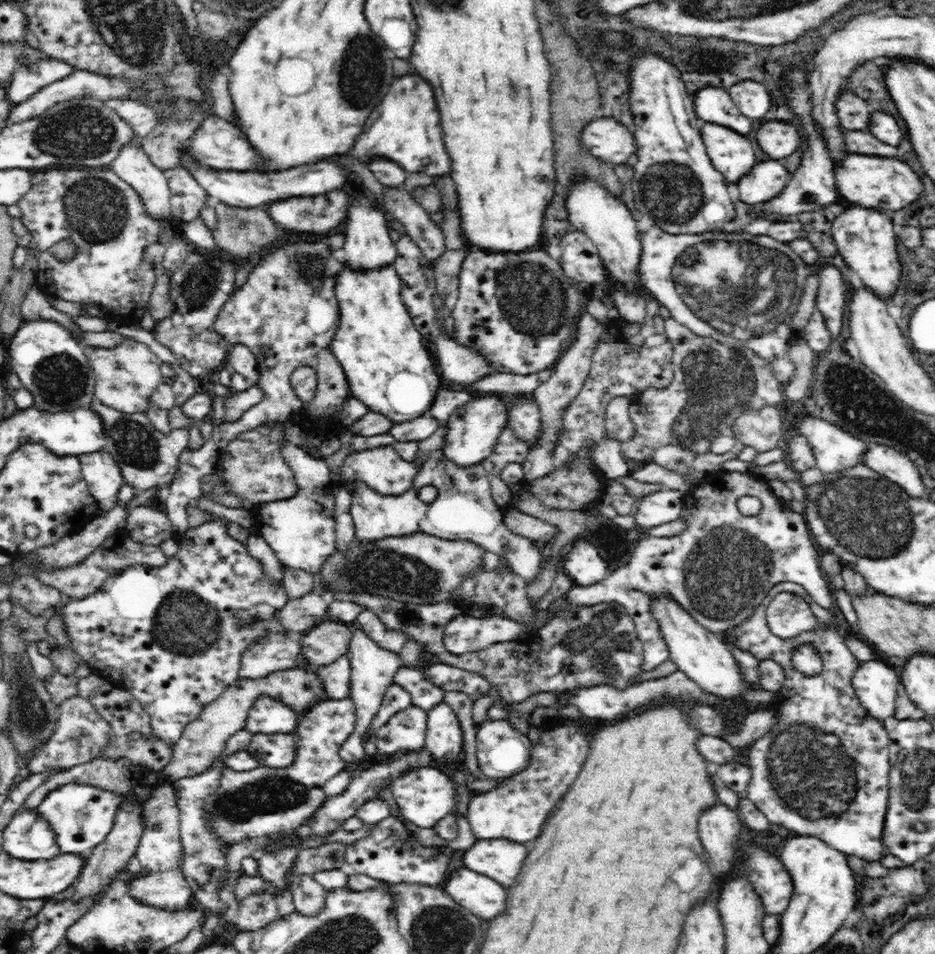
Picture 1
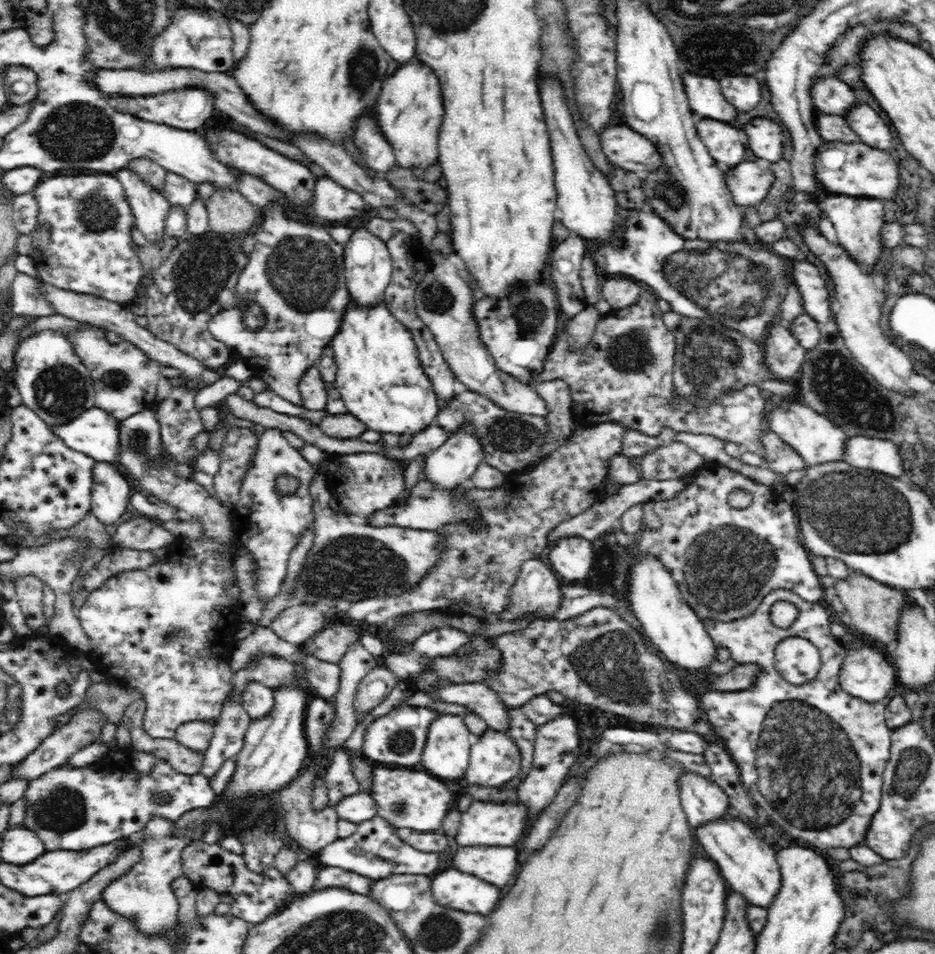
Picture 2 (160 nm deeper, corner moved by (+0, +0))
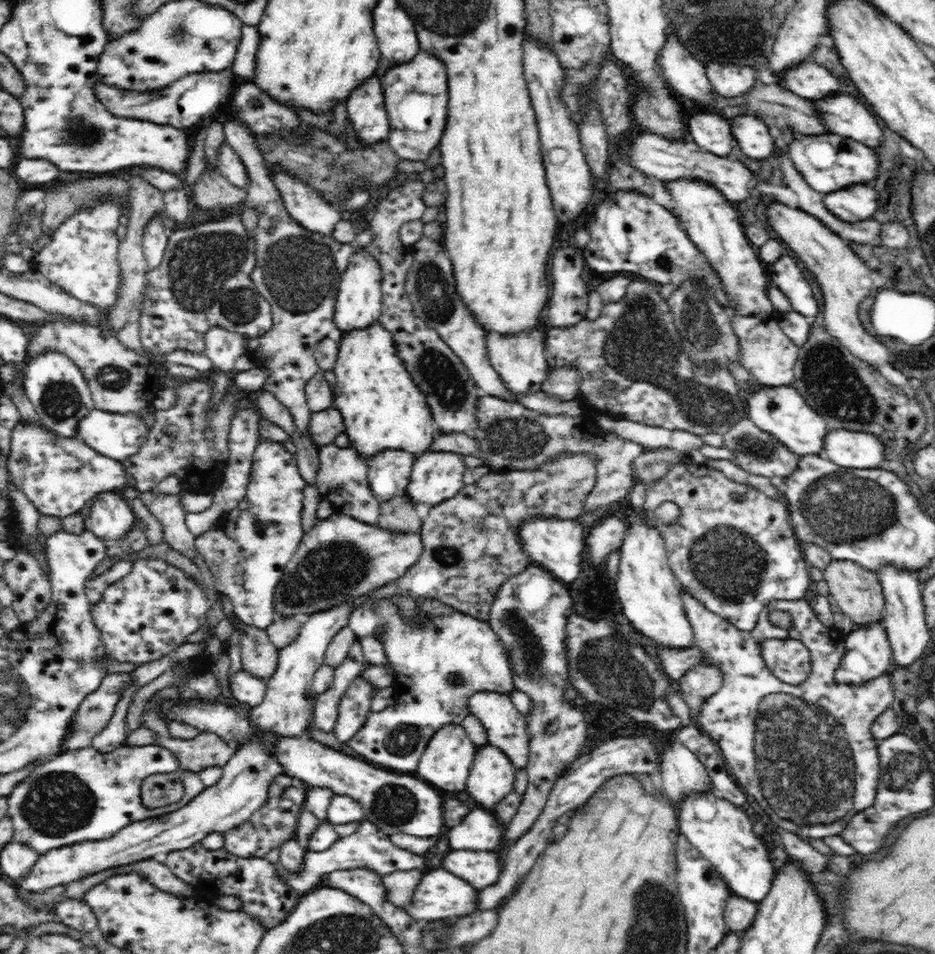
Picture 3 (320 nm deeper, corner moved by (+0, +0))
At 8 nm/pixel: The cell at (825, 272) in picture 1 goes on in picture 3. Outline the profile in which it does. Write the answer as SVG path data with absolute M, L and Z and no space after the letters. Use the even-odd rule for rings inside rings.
M782 255L776 262L767 265L767 278L771 286L776 286L790 301L792 310L808 316L815 317L818 314L818 304L812 292L812 286L808 280L804 280L802 270L798 268L796 260Z

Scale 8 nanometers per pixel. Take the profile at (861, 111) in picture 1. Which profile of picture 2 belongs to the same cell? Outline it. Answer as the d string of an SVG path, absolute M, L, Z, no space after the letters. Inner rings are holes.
M822 74L814 80L812 98L817 110L826 115L843 116L858 105L854 92L848 84L834 76Z

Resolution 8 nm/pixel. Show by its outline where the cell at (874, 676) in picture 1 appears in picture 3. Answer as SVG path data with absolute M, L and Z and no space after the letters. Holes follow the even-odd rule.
M880 622L858 625L858 628L845 635L845 647L847 649L843 653L838 670L835 672L835 680L838 685L858 685L877 679L878 676L890 674L893 652L886 629Z

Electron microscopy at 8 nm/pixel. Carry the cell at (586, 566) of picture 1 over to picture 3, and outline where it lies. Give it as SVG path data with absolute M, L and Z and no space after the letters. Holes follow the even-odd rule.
M579 519L572 520L530 520L530 524L522 523L522 532L517 532L517 536L522 536L522 544L526 544L526 556L536 566L544 566L550 570L554 576L562 578L564 582L572 582L580 576L582 572L582 552L584 552L584 531L585 526L579 524Z

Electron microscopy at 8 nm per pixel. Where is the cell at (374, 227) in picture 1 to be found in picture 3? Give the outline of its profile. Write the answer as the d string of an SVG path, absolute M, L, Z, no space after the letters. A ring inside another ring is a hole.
M368 249L357 250L350 258L347 269L341 274L335 302L333 321L341 334L353 329L365 329L378 319L382 308L381 265L372 259Z

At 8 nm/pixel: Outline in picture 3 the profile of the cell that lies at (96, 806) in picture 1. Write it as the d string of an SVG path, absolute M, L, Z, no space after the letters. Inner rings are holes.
M158 744L122 745L112 752L100 753L88 746L68 750L58 756L36 764L24 780L6 795L6 814L12 821L12 842L29 845L39 855L68 844L86 840L110 839L116 832L140 820L168 814L186 806L205 789L195 772L182 770L184 798L178 803L160 808L146 808L141 799L141 786L145 778L162 772L176 772L180 768L177 756Z

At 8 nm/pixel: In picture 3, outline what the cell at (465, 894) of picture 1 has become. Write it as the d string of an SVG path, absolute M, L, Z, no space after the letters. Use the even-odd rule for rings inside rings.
M432 870L432 872L422 876L420 884L416 884L416 890L414 890L410 902L404 906L404 911L416 920L425 921L452 918L452 916L466 916L466 914L476 910L476 906L478 906L476 896L478 896L478 890L474 890L462 878L458 878L446 870Z

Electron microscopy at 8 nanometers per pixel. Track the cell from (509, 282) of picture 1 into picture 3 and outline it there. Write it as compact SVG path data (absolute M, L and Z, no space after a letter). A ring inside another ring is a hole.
M538 328L515 334L487 333L487 354L490 365L501 376L502 383L513 396L522 397L541 390L550 367L545 356L544 332Z

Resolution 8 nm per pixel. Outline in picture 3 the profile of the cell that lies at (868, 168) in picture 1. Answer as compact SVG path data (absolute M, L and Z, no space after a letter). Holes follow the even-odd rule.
M832 133L797 136L788 145L788 154L804 180L825 195L853 184L871 184L880 170L877 153L871 147Z

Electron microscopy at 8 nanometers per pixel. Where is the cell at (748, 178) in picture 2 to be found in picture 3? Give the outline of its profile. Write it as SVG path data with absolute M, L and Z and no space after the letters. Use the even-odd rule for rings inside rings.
M640 133L630 146L630 164L646 176L654 176L665 180L680 180L682 177L698 178L707 185L713 185L728 200L746 200L750 192L746 190L746 182L752 178L752 172L741 161L733 156L712 155L710 151L702 151L692 140L686 143L671 143L651 133Z

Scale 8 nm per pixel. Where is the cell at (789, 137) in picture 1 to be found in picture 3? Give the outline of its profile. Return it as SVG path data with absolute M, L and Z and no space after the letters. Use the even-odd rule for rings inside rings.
M737 115L729 120L733 139L741 151L750 158L762 160L772 157L775 150L775 135L768 125L756 115Z

